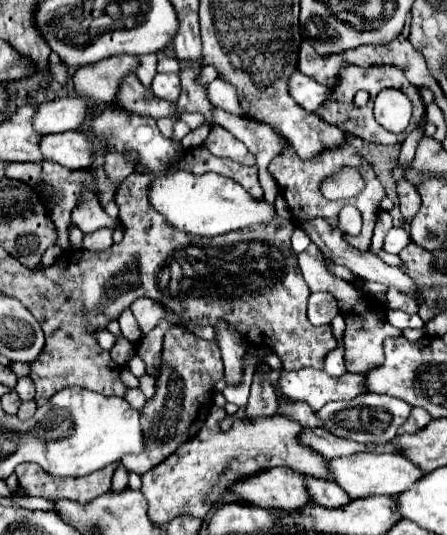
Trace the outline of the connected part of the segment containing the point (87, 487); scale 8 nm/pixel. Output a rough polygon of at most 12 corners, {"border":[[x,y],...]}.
{"border":[[34,465],[16,471],[26,495],[90,499],[110,491],[114,467],[84,477],[50,477]]}

